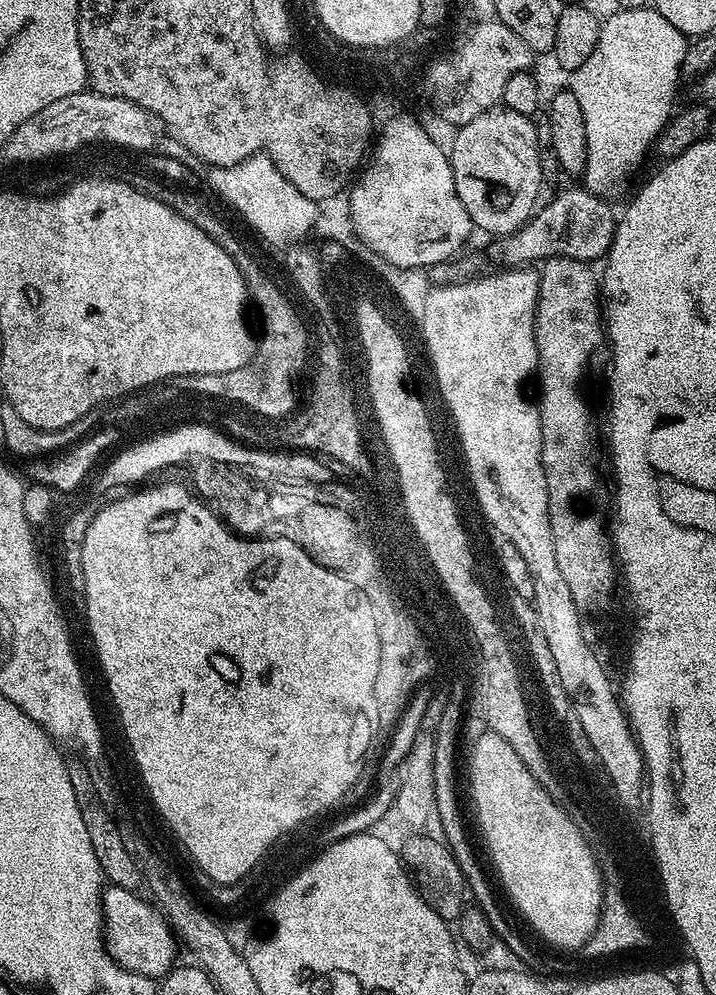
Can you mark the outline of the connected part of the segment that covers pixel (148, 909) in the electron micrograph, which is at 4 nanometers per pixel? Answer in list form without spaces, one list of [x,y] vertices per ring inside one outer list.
[[[121,886],[105,887],[102,910],[108,953],[117,964],[134,974],[162,978],[171,972],[177,963],[178,937],[172,925],[164,919],[164,913],[159,907],[152,902],[147,904],[141,896],[124,890]]]

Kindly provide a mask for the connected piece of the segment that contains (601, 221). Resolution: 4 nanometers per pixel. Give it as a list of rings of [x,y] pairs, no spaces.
[[[585,187],[568,188],[558,193],[544,208],[542,206],[533,215],[532,219],[519,228],[518,231],[493,241],[493,245],[488,250],[488,256],[492,260],[502,262],[503,267],[530,266],[551,256],[564,256],[591,264],[597,262],[598,259],[601,261],[613,244],[618,223],[616,213],[614,214],[613,210],[605,202],[607,201],[601,195],[593,194]]]

